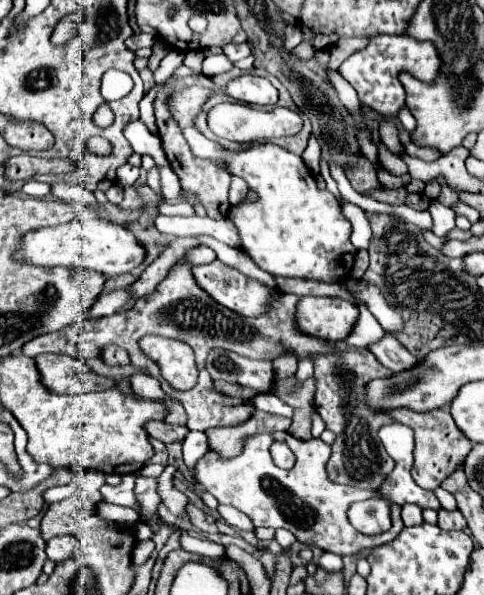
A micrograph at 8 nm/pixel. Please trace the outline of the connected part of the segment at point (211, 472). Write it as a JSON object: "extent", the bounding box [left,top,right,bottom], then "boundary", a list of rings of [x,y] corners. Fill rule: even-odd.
{"extent":[194,431,404,555],"boundary":[[[283,431],[272,432],[268,436],[256,434],[250,439],[244,439],[242,453],[232,459],[224,459],[210,449],[196,463],[194,477],[204,485],[208,493],[212,493],[218,499],[218,503],[232,505],[238,511],[246,513],[254,523],[254,527],[272,527],[272,529],[284,527],[292,531],[296,539],[304,545],[314,545],[336,555],[354,555],[364,549],[374,549],[378,545],[394,541],[404,529],[400,507],[391,505],[392,527],[386,533],[377,535],[358,533],[350,525],[346,511],[352,501],[370,499],[376,493],[374,491],[362,493],[354,487],[332,483],[326,473],[328,457],[330,457],[330,445],[326,445],[322,439],[300,441]],[[274,441],[282,441],[294,451],[296,455],[294,469],[290,471],[274,469],[274,461],[270,457],[270,445]]]}

